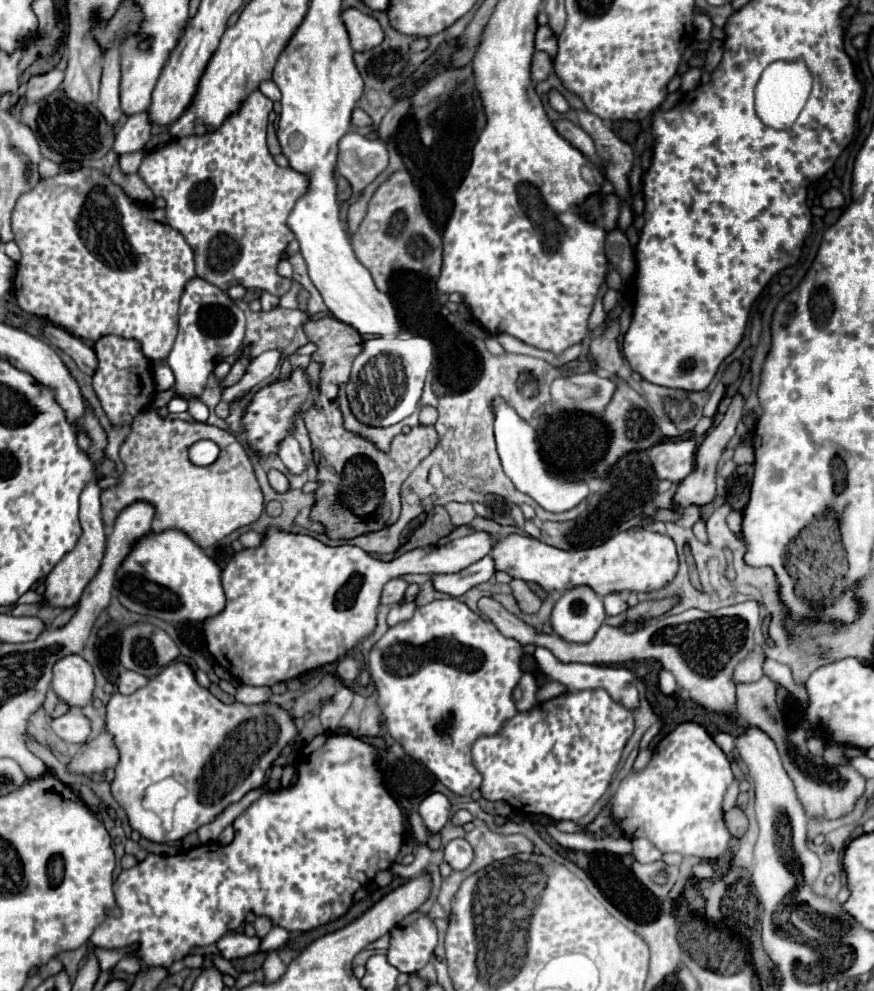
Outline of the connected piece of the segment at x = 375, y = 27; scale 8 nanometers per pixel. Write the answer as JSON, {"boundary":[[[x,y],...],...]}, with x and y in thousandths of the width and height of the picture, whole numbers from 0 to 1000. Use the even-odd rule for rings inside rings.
{"boundary":[[[406,7],[392,11],[392,23],[397,27],[404,51],[420,51],[438,41],[438,31],[431,19],[413,13]]]}

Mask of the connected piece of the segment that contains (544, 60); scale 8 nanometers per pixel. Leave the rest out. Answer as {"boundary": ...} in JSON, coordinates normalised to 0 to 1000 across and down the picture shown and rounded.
{"boundary":[[[614,51],[610,55],[610,64],[608,64],[608,78],[610,82],[621,82],[626,80],[626,76],[633,72],[633,64],[630,64],[630,58],[624,53],[624,51]]]}

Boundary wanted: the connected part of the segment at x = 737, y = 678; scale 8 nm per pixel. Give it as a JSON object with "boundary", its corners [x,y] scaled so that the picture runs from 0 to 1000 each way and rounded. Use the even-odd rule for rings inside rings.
{"boundary":[[[866,653],[862,659],[857,659],[839,677],[839,687],[841,689],[862,689],[873,683],[873,657]]]}

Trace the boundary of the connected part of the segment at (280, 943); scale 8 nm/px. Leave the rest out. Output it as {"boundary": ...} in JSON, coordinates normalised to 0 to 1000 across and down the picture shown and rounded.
{"boundary":[[[312,935],[301,948],[299,948],[299,960],[301,962],[310,962],[310,960],[319,960],[331,952],[331,939],[324,935]]]}

